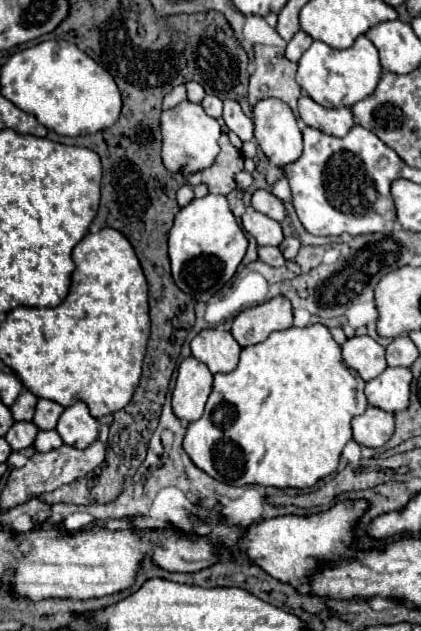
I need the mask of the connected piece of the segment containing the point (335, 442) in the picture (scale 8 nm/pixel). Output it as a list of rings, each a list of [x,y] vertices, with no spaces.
[[[320,323],[304,327],[304,329],[290,327],[290,329],[284,329],[284,331],[274,331],[266,341],[262,341],[258,345],[252,345],[252,347],[244,347],[242,353],[240,353],[240,363],[234,371],[214,375],[212,393],[208,397],[204,415],[198,421],[188,425],[188,431],[186,431],[186,437],[184,437],[184,451],[188,453],[192,463],[196,467],[200,467],[202,471],[206,471],[210,477],[214,477],[216,481],[236,485],[236,487],[242,487],[242,485],[262,485],[262,487],[272,485],[276,489],[286,489],[286,487],[308,489],[308,487],[314,487],[318,479],[336,471],[338,461],[340,461],[340,453],[342,453],[344,445],[352,439],[350,421],[352,421],[354,415],[360,415],[368,407],[368,401],[366,401],[366,395],[364,395],[364,381],[346,367],[340,353],[342,353],[340,345],[332,339],[330,331]]]

